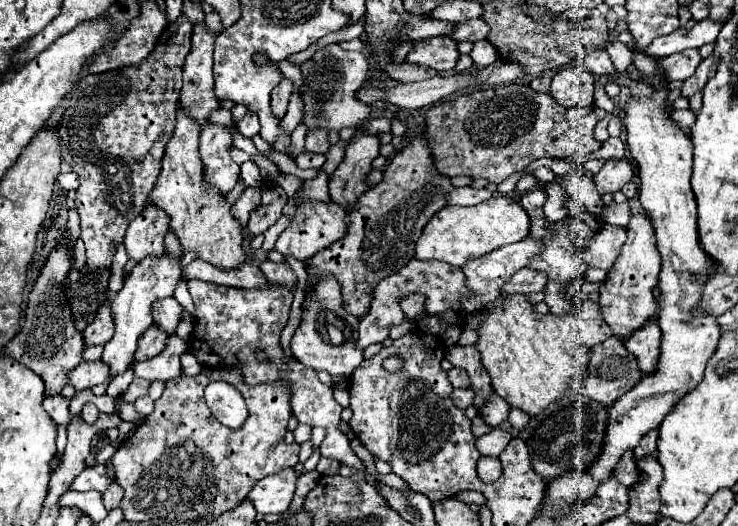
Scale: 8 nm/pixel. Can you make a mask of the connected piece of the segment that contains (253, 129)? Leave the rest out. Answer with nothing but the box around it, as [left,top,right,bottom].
[236,112,260,138]

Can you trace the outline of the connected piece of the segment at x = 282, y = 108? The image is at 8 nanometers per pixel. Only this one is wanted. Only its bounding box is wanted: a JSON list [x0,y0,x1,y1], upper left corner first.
[272,78,292,118]

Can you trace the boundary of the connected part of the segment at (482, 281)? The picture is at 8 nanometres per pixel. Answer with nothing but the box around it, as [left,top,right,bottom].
[460,236,542,314]

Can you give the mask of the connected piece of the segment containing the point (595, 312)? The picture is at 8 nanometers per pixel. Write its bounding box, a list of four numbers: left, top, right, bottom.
[478,294,612,418]

